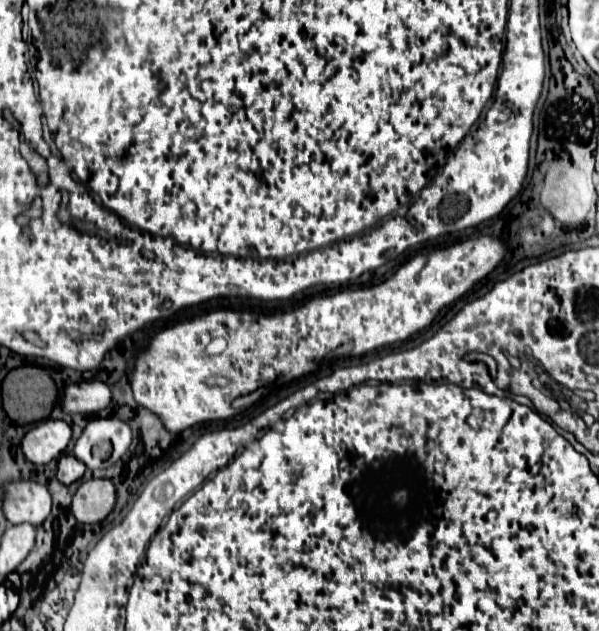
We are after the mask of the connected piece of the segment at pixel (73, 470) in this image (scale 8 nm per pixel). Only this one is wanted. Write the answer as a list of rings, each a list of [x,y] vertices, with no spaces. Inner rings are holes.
[[[64,455],[58,461],[56,477],[58,477],[60,483],[72,485],[72,483],[76,483],[84,475],[84,471],[86,471],[86,465],[80,459],[76,459],[74,455]]]

